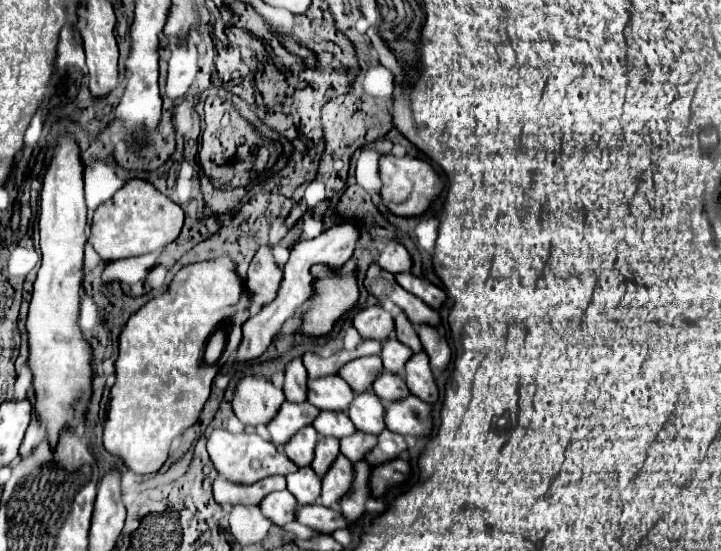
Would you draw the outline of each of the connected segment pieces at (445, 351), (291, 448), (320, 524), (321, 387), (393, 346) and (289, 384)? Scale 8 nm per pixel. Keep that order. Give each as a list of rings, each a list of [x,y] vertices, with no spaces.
[[[418,325],[416,331],[418,331],[418,337],[420,337],[420,341],[422,341],[424,351],[426,351],[428,357],[430,357],[430,363],[432,363],[434,367],[440,367],[440,369],[448,367],[450,357],[452,357],[452,349],[450,349],[446,337],[438,331],[438,327]]]
[[[306,425],[304,429],[300,429],[300,433],[296,433],[296,437],[292,437],[286,445],[284,445],[284,453],[288,453],[288,457],[298,465],[310,465],[312,463],[312,453],[318,441],[318,433],[312,425]]]
[[[298,505],[296,509],[296,521],[302,525],[316,529],[320,533],[334,533],[336,529],[344,529],[346,521],[342,513],[324,505]]]
[[[340,375],[308,379],[308,401],[318,409],[346,411],[352,403],[352,389]]]
[[[388,337],[388,341],[382,343],[380,357],[382,357],[382,363],[384,363],[384,369],[386,369],[386,371],[400,373],[410,355],[412,355],[412,349],[408,349],[408,347],[406,347],[404,343],[400,343],[396,337]]]
[[[300,357],[286,363],[286,381],[284,381],[284,395],[292,403],[306,401],[306,369]]]

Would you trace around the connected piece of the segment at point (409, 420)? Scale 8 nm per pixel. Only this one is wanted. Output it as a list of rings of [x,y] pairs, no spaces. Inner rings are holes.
[[[414,395],[390,401],[384,415],[386,427],[400,435],[428,435],[432,429],[430,405]]]

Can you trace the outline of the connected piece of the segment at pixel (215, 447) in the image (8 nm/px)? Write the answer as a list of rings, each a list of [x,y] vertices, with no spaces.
[[[244,426],[245,432],[242,433],[230,433],[230,430],[223,428],[214,429],[208,439],[210,459],[220,475],[224,475],[232,483],[250,485],[268,475],[288,475],[298,469],[282,451],[278,451],[278,447],[274,443],[264,441],[256,432],[256,427]]]

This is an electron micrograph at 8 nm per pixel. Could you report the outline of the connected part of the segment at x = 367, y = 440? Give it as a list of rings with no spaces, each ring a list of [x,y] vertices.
[[[356,431],[352,437],[342,437],[340,439],[340,451],[354,463],[360,461],[364,457],[364,453],[368,449],[372,449],[376,445],[376,437],[372,437],[370,433],[360,433]]]

